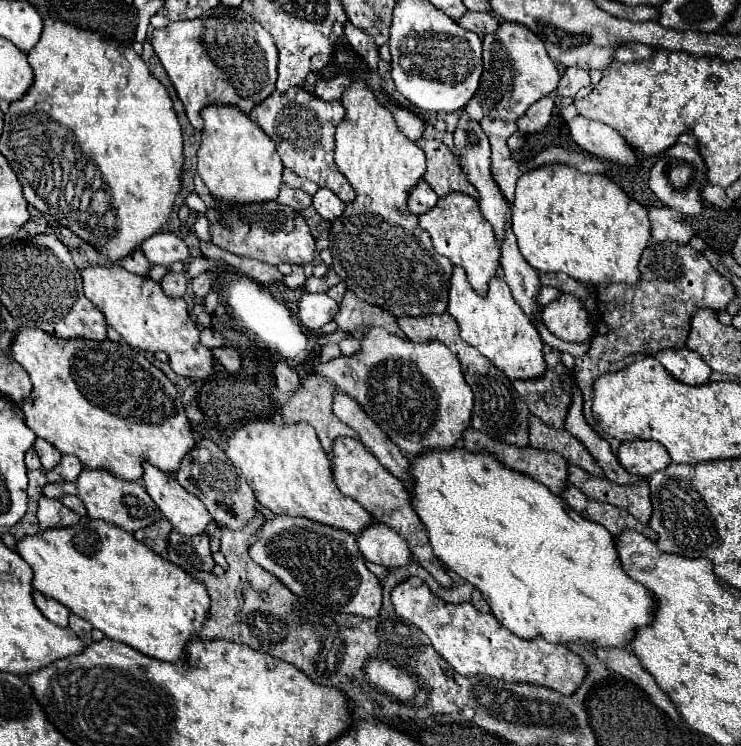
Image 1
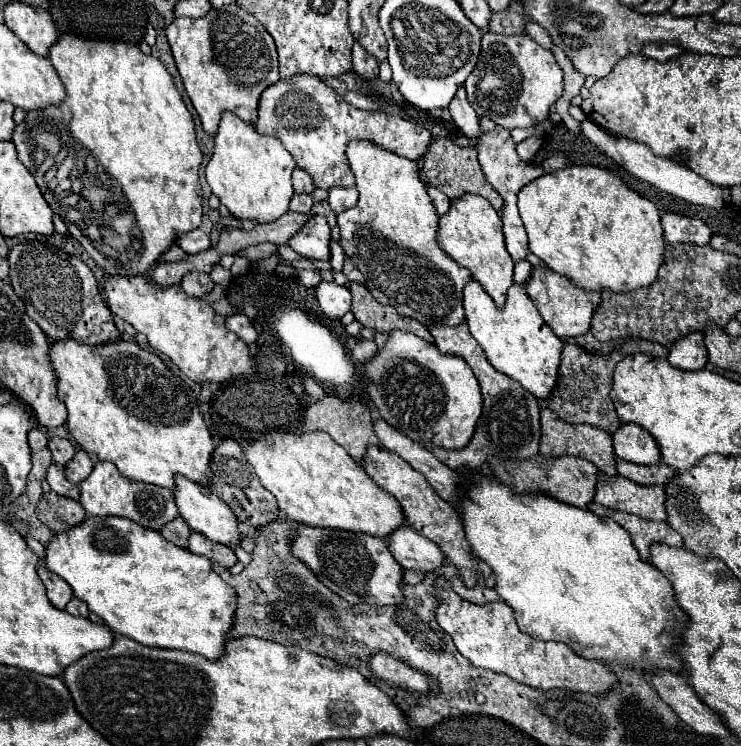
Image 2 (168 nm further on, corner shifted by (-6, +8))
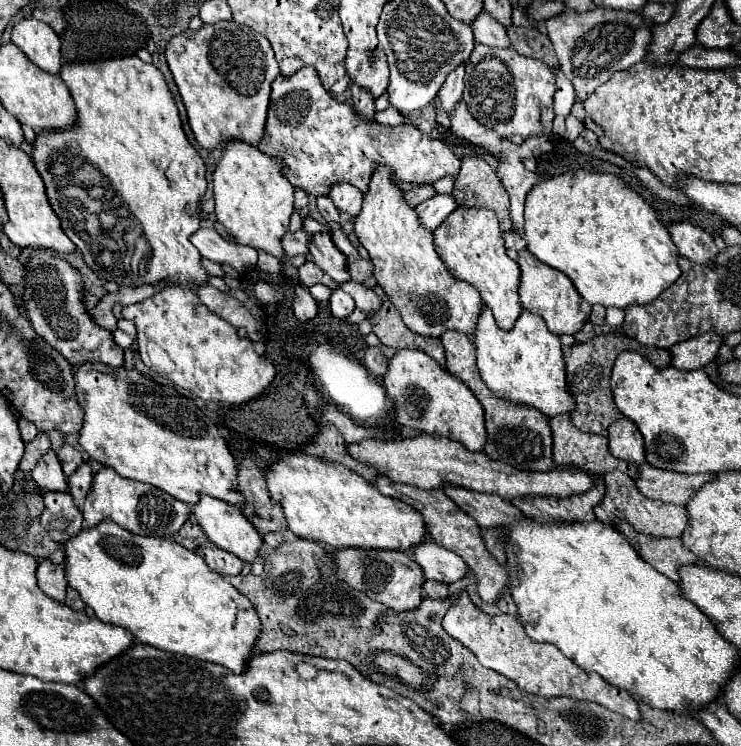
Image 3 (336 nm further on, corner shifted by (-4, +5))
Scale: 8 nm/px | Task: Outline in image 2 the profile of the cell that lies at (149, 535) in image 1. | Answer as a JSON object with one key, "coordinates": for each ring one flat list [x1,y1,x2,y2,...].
{"coordinates":[[178,515,176,519,172,519,168,525,164,525,164,529,160,531,168,541,176,543,178,547,188,547,188,537,190,537,190,527,188,523,184,523,184,519]]}

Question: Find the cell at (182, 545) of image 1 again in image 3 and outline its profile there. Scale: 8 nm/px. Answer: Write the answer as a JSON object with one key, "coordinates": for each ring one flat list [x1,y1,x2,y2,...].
{"coordinates":[[208,542,206,546,200,546,196,552,204,558,204,562,210,566,210,570,214,570,222,576,236,576,236,574,240,574,242,566,244,566,244,562,238,556,234,556,226,550,220,550,212,542]]}

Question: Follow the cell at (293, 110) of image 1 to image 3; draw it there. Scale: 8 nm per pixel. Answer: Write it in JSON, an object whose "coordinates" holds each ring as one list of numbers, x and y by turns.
{"coordinates":[[312,66,292,76,280,74,274,80,266,130,258,148,264,154,284,160,288,182,312,196,326,196,336,182,348,182,366,192,370,174,378,164,390,166,398,184,432,184,460,170,458,156,440,140,422,134,416,126,384,126,376,120,364,120,352,106,338,102,324,90]]}

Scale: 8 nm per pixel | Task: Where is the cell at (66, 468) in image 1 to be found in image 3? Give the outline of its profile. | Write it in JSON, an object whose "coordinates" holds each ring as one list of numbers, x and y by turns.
{"coordinates":[[82,462,78,470,72,476,68,476,68,492,74,496,76,504,84,500,90,486,92,486,92,468,88,462]]}

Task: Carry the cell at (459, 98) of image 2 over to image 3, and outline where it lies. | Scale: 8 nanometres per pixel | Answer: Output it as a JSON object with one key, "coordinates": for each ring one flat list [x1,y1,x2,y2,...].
{"coordinates":[[460,66,460,70,450,72,442,90,438,92,438,100,448,114,452,114,458,102,462,100,462,90,464,90,464,66]]}

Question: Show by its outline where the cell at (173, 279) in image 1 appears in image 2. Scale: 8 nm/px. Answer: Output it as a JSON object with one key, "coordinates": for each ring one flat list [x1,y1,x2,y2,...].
{"coordinates":[[188,273,184,275,180,285,190,297,204,297,214,289,214,281,210,279,210,275,204,275,204,273]]}

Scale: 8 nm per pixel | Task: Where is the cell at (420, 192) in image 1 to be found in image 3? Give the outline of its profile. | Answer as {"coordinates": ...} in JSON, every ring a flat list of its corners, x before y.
{"coordinates":[[436,194,430,200,424,200,422,204,416,206,420,222,430,230,438,228,454,210,456,210,456,202,450,194]]}

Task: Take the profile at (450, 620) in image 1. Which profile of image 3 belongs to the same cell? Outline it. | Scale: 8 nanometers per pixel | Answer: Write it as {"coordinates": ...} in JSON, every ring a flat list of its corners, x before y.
{"coordinates":[[466,596,466,600,456,600,448,608,448,612,442,620,442,628,454,640,464,644,478,658,478,662,484,668,496,670,496,672,504,674,506,678,514,680,520,686,520,690,524,690,524,692,538,694,544,698,570,696,570,698,578,698,578,700,590,700,590,702,602,704,608,710,618,712,630,720,640,718,638,704,626,690,606,684,604,678,600,678,594,672,586,672,586,670,578,668,556,646,532,642,530,638,526,638,522,624,518,622,516,616,510,616,510,614,490,616,490,614,478,610]]}

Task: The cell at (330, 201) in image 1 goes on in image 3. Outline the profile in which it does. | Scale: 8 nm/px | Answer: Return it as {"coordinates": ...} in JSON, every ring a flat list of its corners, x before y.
{"coordinates":[[346,182,334,184,328,196,332,198,334,206,336,206,340,212,348,212,350,216,358,214,358,210,362,208,362,198,364,198,364,194,362,194,358,188,346,184]]}

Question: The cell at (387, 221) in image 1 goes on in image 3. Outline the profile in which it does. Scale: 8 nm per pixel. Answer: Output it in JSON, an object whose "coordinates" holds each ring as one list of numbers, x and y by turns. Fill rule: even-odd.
{"coordinates":[[380,164,378,168,374,168,372,178,370,178,370,188,364,194,364,206,362,206,360,214,354,216,354,234,370,254,370,260,374,264,376,282,384,288,388,300,396,306,404,324,412,332,426,334,432,338,440,338,440,334,446,330,474,334,474,320,478,320,478,314,482,308,480,294,474,286,470,286,468,282,458,280,450,274,444,260,438,256,438,252,434,248,432,230,428,230,420,224,416,210,406,202,402,188,394,182,394,170,390,170,390,166],[424,298,430,298,430,306,418,306,418,300,424,300]]}

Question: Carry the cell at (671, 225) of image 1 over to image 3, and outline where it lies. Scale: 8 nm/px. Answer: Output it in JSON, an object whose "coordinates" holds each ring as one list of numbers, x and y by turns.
{"coordinates":[[678,222,670,226,672,242,676,244,680,256,690,258,698,264,708,264,718,256,718,248,714,244,714,238,704,232,702,228,690,224,690,222]]}

